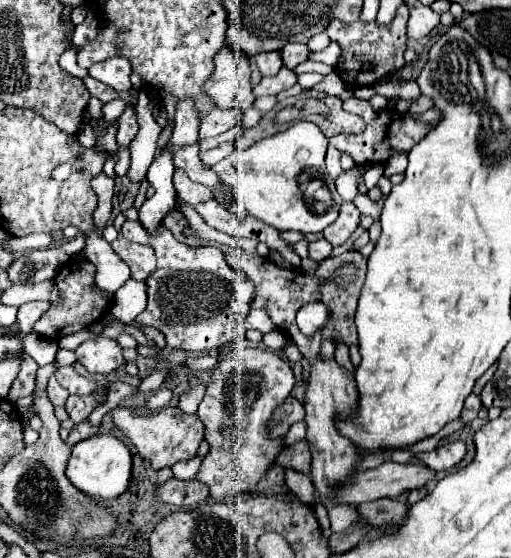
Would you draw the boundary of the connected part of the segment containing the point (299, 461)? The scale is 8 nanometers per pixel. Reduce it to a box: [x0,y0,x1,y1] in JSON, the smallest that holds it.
[276,440,312,476]

